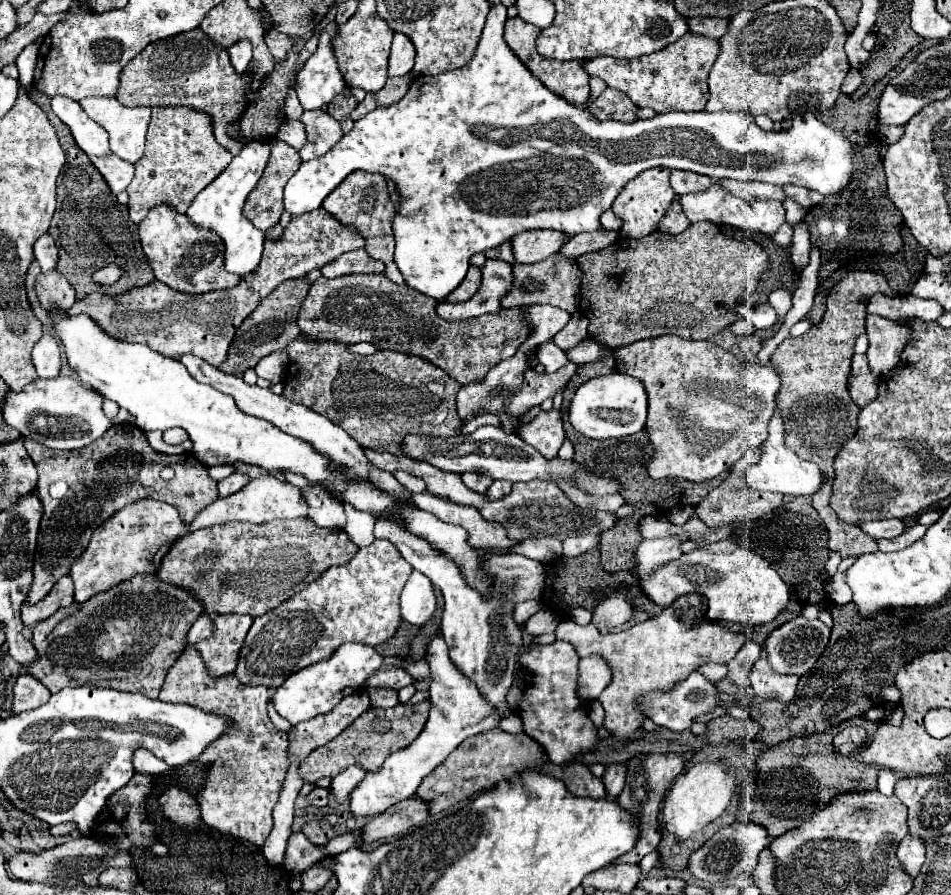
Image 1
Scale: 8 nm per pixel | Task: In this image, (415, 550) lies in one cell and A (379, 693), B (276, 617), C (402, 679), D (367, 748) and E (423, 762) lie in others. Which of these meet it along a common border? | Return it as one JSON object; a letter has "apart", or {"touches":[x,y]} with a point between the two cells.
{"A":"apart","B":{"touches":[398,551]},"C":"apart","D":"apart","E":{"touches":[469,677]}}

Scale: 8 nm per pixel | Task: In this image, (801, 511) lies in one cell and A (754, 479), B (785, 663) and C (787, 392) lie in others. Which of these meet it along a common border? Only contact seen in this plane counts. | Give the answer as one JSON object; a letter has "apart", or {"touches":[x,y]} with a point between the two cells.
{"A":{"touches":[799,496]},"B":{"touches":[777,627]},"C":{"touches":[822,521]}}

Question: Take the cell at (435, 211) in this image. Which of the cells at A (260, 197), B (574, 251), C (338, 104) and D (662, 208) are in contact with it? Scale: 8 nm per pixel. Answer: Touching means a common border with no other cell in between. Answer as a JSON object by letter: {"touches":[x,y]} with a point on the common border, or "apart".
{"A":{"touches":[285,185]},"B":{"touches":[584,231]},"C":{"touches":[350,130]},"D":{"touches":[636,176]}}

